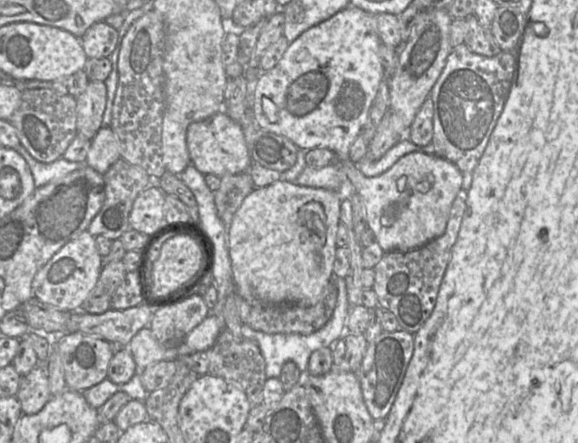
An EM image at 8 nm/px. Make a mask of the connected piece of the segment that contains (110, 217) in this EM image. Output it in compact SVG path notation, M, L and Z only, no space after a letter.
M119 158L103 174L105 199L96 216L89 224L87 231L92 236L103 235L110 240L118 239L124 232L131 229L129 215L136 197L147 188L150 176L137 165L132 165L123 158Z

